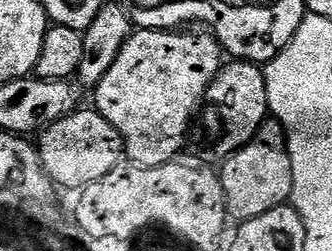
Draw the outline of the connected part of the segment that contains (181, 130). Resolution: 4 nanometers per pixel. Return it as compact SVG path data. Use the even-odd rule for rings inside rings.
M137 29L123 43L119 59L111 63L111 71L95 86L97 112L119 131L125 144L125 157L132 164L159 167L170 164L185 145L189 124L202 112L211 83L219 75L223 50L217 38L208 31L170 31L168 29Z

